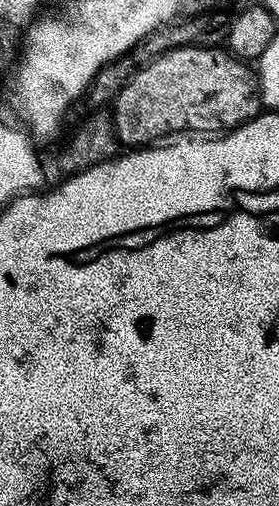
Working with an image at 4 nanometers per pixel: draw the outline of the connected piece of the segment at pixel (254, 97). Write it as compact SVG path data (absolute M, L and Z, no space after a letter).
M214 45L177 47L165 51L146 66L140 66L114 98L113 108L114 134L127 148L142 148L156 140L166 139L170 130L211 136L216 132L234 130L261 113L259 76L246 61L226 49Z

